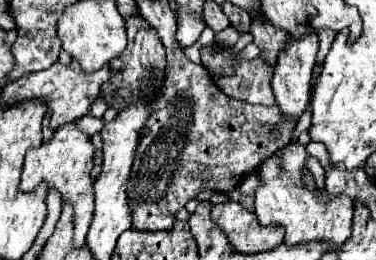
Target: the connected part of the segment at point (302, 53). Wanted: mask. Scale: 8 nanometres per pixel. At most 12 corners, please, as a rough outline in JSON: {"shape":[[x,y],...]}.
{"shape":[[317,34],[289,38],[273,94],[283,118],[299,118],[311,100]]}

